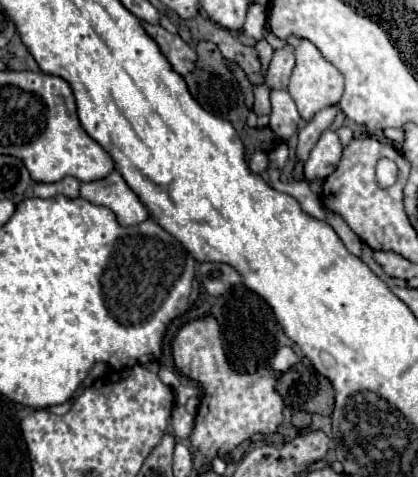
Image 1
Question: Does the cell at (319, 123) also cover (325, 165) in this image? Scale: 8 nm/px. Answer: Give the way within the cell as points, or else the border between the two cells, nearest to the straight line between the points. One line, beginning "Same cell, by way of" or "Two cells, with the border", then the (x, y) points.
Two cells, with the border (304, 161), (308, 159), (308, 156), (310, 155), (312, 148), (320, 139), (320, 136), (325, 131), (328, 131), (330, 128), (332, 128)

